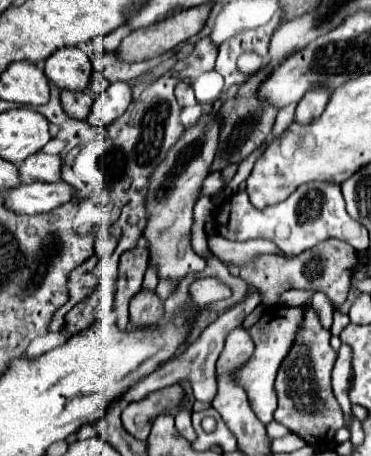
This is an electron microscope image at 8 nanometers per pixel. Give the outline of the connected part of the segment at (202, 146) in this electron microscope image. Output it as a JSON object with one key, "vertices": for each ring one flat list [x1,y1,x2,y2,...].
{"vertices":[[219,111,203,113,189,129,183,131,179,141,169,149,165,159,149,177,149,187,145,193,145,209,149,219,141,231,141,241,149,251,149,265,157,267,159,281,171,279,173,283,179,283,189,273,201,273,207,265,205,259,201,259,191,247,193,207,201,195,205,177,211,173,221,129,223,117]]}

